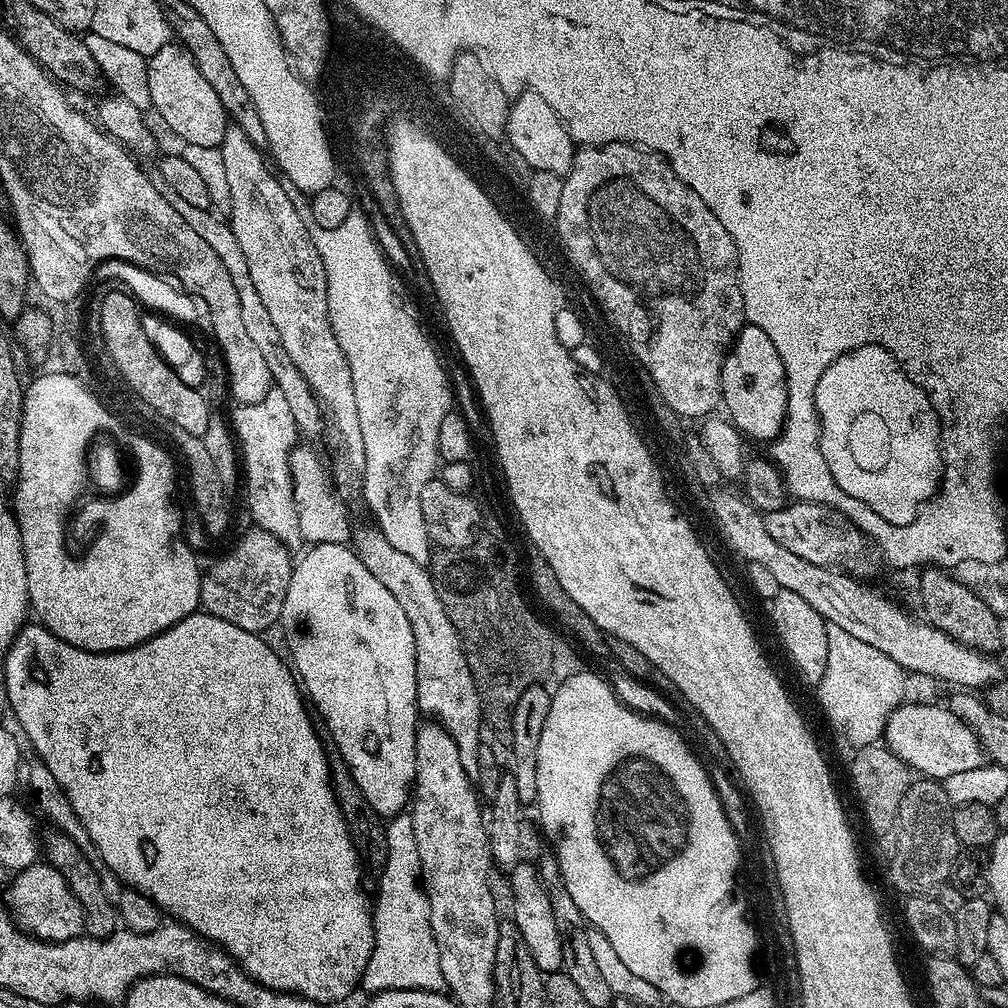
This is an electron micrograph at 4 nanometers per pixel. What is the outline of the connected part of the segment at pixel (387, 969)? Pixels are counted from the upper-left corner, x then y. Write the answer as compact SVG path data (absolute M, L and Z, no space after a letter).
M411 815L393 816L386 824L386 842L388 843L388 860L384 871L379 873L380 897L374 900L373 928L375 945L372 957L364 971L362 988L368 994L389 992L390 990L426 990L427 992L444 992L446 985L442 976L442 962L438 962L438 942L430 926L430 906L428 895L420 878L420 859L418 842L414 842L414 822Z

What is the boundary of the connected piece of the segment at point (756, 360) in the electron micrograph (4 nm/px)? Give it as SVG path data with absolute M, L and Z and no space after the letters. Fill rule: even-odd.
M749 323L740 329L724 359L720 391L723 407L728 407L727 415L745 437L775 441L784 429L788 391L782 358L778 358L778 350L774 350L774 342L766 330L758 330L756 324Z

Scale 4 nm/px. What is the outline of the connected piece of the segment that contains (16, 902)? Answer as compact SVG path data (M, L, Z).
M37 862L11 877L6 903L13 920L38 940L53 939L56 934L80 934L84 930L84 915L80 899L72 893L66 878L47 862Z

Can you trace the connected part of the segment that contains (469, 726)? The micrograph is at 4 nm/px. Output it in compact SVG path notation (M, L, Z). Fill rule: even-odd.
M376 526L364 528L361 532L359 529L355 533L354 552L359 556L362 566L366 566L366 570L370 570L370 574L374 574L374 578L378 578L378 582L382 582L390 594L394 594L394 599L402 605L402 611L410 621L410 630L414 630L417 709L447 730L458 746L458 758L462 758L466 774L479 777L482 713L478 686L474 686L474 674L470 674L470 662L466 662L458 630L454 622L450 622L446 606L442 606L442 598L438 598L431 571L425 565L414 562L414 558L398 554L398 550L394 550L394 546L390 546L386 540L386 534L382 534Z

